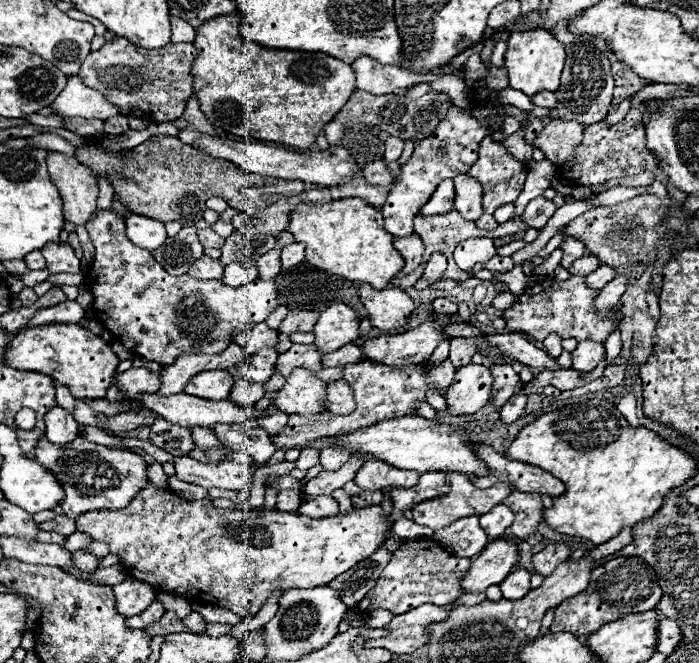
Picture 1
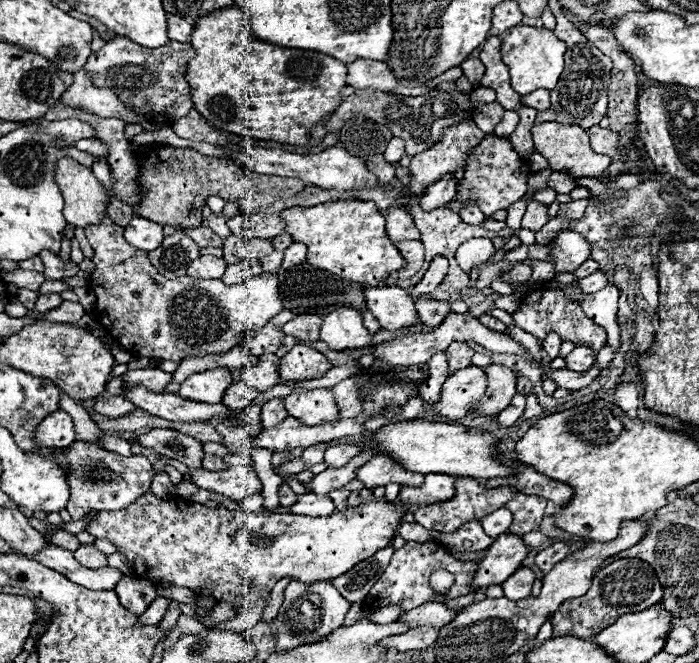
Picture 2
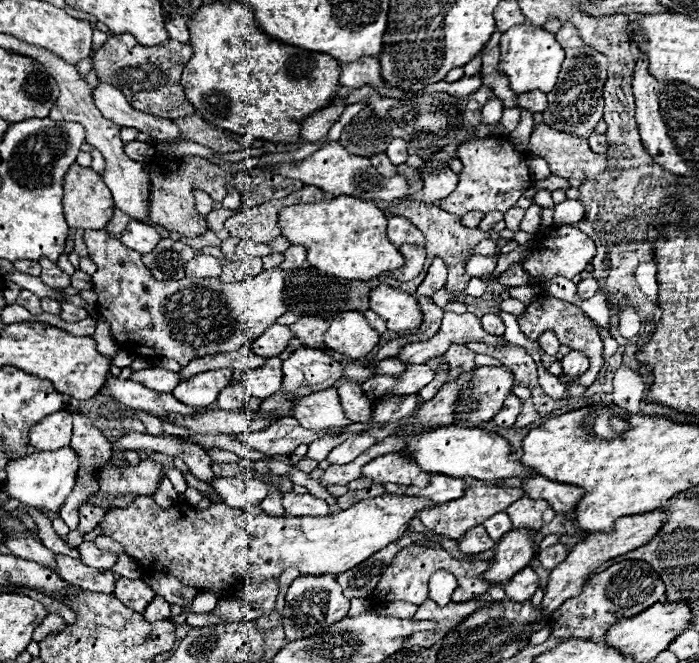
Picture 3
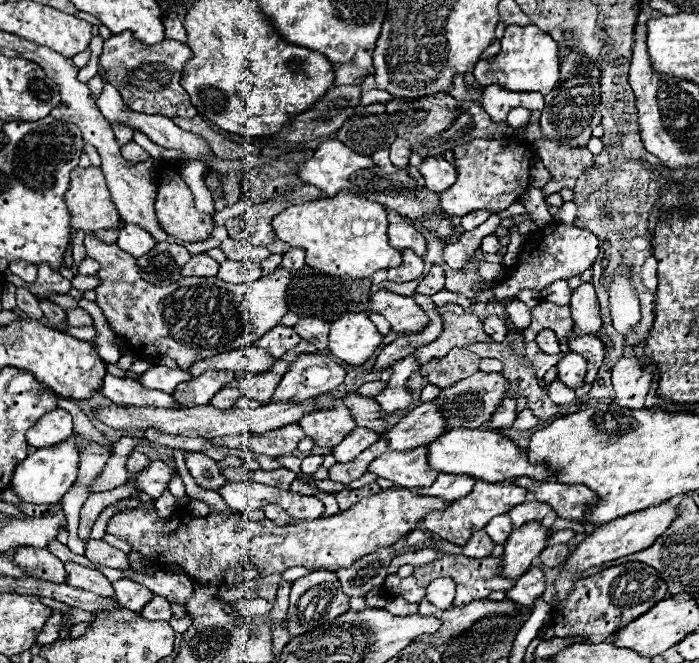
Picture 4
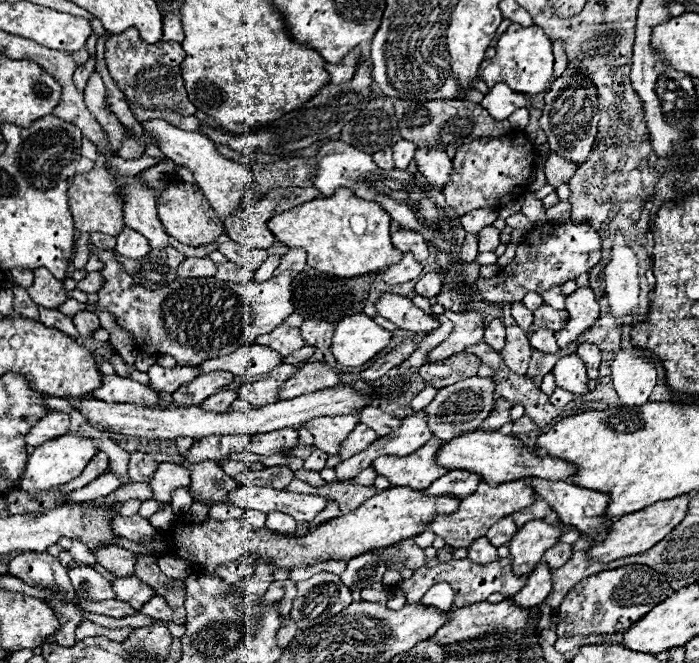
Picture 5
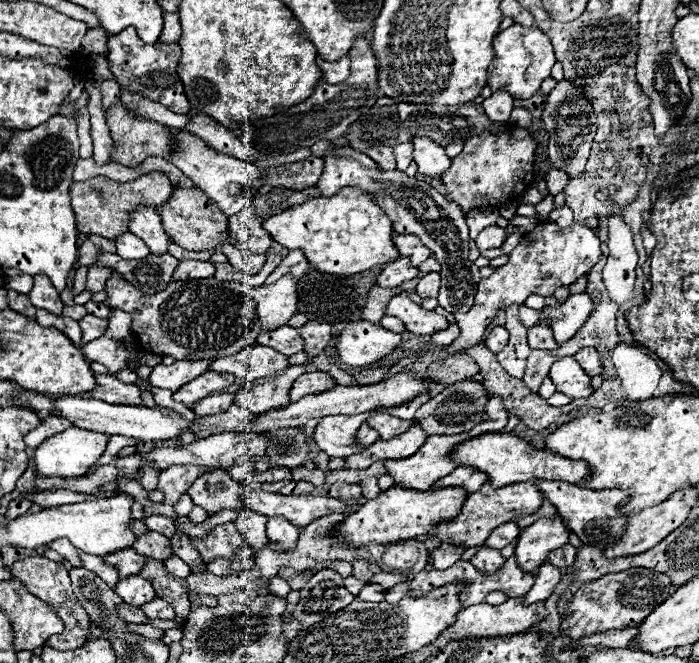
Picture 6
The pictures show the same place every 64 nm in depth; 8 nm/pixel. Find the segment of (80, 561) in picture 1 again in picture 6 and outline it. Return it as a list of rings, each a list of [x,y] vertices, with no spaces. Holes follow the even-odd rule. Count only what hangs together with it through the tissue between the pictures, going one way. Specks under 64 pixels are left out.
[[[128,548],[128,550],[118,550],[118,552],[112,552],[112,554],[106,554],[104,556],[104,562],[114,566],[120,576],[132,576],[132,574],[138,574],[144,564],[146,564],[146,556],[144,554],[138,554],[136,550]]]

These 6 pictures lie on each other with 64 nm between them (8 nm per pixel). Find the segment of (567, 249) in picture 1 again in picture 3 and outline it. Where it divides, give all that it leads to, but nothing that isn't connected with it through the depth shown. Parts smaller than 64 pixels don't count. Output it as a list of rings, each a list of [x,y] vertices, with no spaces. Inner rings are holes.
[[[562,224],[552,228],[552,232],[548,236],[538,236],[536,244],[530,248],[530,258],[526,258],[522,262],[524,270],[528,272],[528,282],[532,284],[532,280],[538,282],[548,282],[556,276],[566,276],[566,278],[574,278],[576,274],[580,274],[594,258],[596,254],[596,244],[590,236],[586,236],[582,230],[570,226],[570,224]]]

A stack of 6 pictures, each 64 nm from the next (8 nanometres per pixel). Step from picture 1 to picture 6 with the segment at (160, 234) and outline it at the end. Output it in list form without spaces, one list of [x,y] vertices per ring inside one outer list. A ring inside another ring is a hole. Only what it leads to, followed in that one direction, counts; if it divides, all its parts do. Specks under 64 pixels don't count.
[[[130,232],[122,234],[120,238],[116,238],[116,246],[118,246],[116,254],[122,256],[124,260],[142,260],[142,258],[146,258],[150,254],[148,246],[140,238],[130,234]]]

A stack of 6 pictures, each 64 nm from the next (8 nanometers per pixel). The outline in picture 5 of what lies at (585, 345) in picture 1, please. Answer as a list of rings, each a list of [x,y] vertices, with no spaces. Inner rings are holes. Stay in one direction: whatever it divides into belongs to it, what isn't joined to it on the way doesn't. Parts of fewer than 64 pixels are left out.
[[[564,356],[556,362],[556,366],[552,368],[552,374],[556,378],[556,386],[564,388],[576,396],[588,394],[588,376],[586,376],[586,366],[584,362],[576,356]]]

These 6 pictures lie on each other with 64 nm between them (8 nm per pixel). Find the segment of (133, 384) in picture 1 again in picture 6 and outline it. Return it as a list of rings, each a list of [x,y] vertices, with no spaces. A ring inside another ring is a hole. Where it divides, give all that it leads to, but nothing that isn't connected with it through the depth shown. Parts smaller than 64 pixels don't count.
[[[176,360],[170,366],[158,364],[158,366],[154,366],[154,370],[150,374],[150,382],[156,388],[176,392],[178,388],[188,384],[192,378],[204,374],[208,370],[210,362],[212,360]]]

